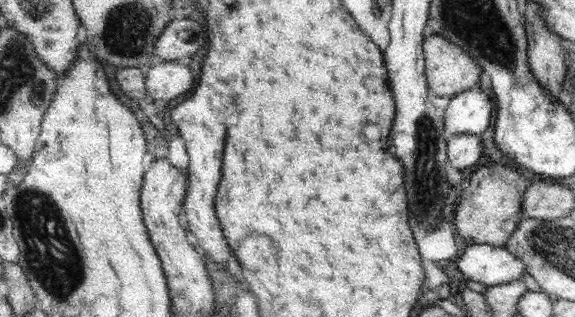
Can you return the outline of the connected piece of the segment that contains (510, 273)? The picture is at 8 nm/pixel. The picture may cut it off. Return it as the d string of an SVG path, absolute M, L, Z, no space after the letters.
M464 244L456 262L458 270L469 281L495 287L523 278L526 264L506 246Z

